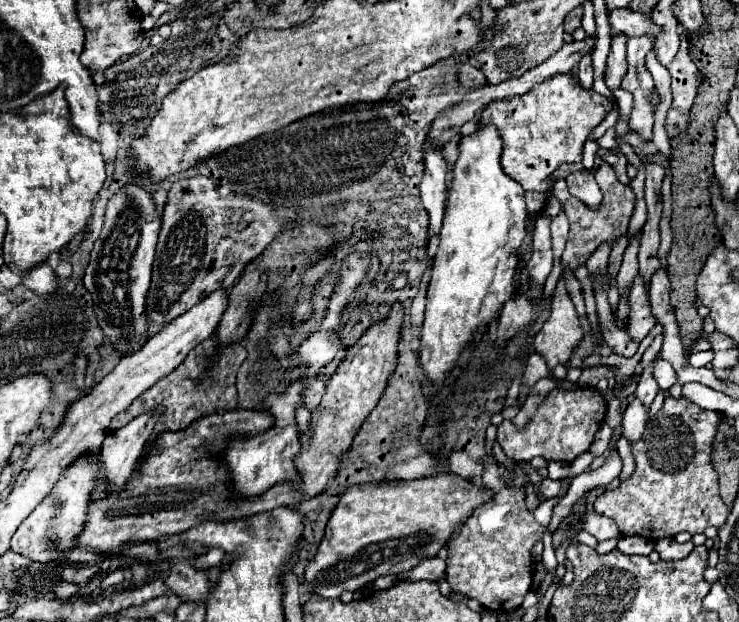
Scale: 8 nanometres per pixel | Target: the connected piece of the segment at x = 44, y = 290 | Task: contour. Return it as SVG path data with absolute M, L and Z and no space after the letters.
M40 262L34 268L30 268L28 272L24 272L22 274L22 284L26 288L34 290L36 294L50 294L58 286L54 270L48 266L48 262Z

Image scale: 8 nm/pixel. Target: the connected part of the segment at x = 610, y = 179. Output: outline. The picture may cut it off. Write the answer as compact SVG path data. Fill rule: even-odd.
M600 166L596 172L596 182L598 186L602 188L602 194L604 194L604 200L602 200L602 206L598 210L590 210L586 204L574 200L574 198L568 198L566 204L564 204L564 214L568 216L570 220L570 234L568 234L568 242L566 242L566 250L562 254L562 266L570 266L572 270L578 268L580 264L584 264L588 260L588 256L606 240L614 242L618 236L626 234L628 230L628 220L632 216L632 210L634 210L634 192L630 190L630 186L618 182L614 170L610 166Z

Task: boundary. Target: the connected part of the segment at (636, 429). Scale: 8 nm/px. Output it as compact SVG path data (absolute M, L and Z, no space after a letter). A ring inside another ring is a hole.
M638 400L630 402L628 408L626 408L626 412L624 412L624 422L622 422L624 432L622 432L622 436L624 436L630 444L638 442L640 436L642 436L642 432L644 432L646 420L648 420L648 410L646 410L644 406L640 406Z

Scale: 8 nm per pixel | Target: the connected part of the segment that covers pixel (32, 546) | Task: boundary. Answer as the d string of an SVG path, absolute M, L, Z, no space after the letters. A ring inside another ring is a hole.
M84 454L64 476L56 482L56 488L42 500L40 506L20 524L16 534L12 536L12 550L18 554L24 554L36 562L48 562L58 560L60 554L74 546L76 534L80 534L80 528L86 520L86 506L94 488L96 478L100 476L98 458L92 454Z

